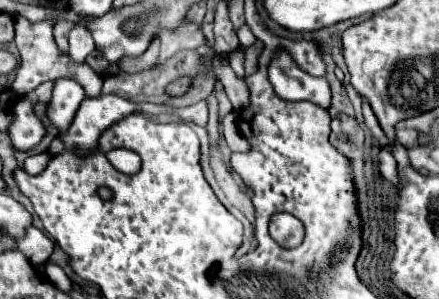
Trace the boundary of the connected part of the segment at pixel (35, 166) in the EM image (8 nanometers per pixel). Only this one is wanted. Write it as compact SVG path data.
M48 152L30 156L25 160L23 168L30 175L37 175L46 168L50 158Z

